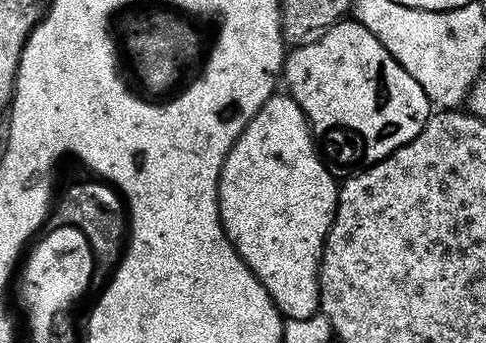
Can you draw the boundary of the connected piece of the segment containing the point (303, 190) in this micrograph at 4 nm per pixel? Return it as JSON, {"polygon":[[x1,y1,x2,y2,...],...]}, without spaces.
{"polygon":[[286,92,270,95,222,165,218,211,224,232,287,319,319,313,318,266,338,206,338,188,314,148,304,112]]}

